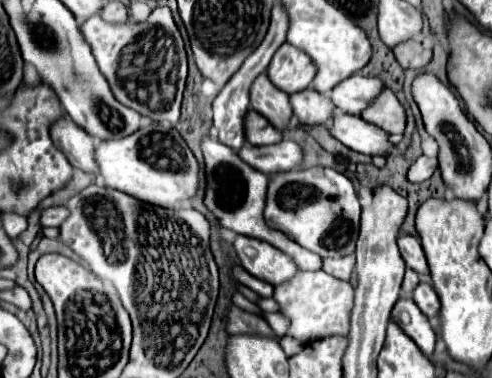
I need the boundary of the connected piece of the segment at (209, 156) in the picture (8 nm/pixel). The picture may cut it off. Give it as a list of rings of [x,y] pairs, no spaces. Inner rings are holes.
[[[207,136],[203,138],[203,156],[205,156],[205,172],[207,172],[207,194],[205,194],[205,206],[215,214],[219,224],[223,228],[229,228],[237,234],[251,236],[251,238],[261,238],[275,248],[283,250],[285,254],[293,256],[297,260],[299,270],[319,270],[323,266],[321,256],[301,248],[297,242],[289,240],[283,232],[269,228],[269,224],[263,218],[263,208],[265,208],[265,194],[267,194],[267,184],[269,176],[261,174],[259,170],[251,168],[245,164],[237,154],[231,152],[231,148],[219,144],[215,138]]]

